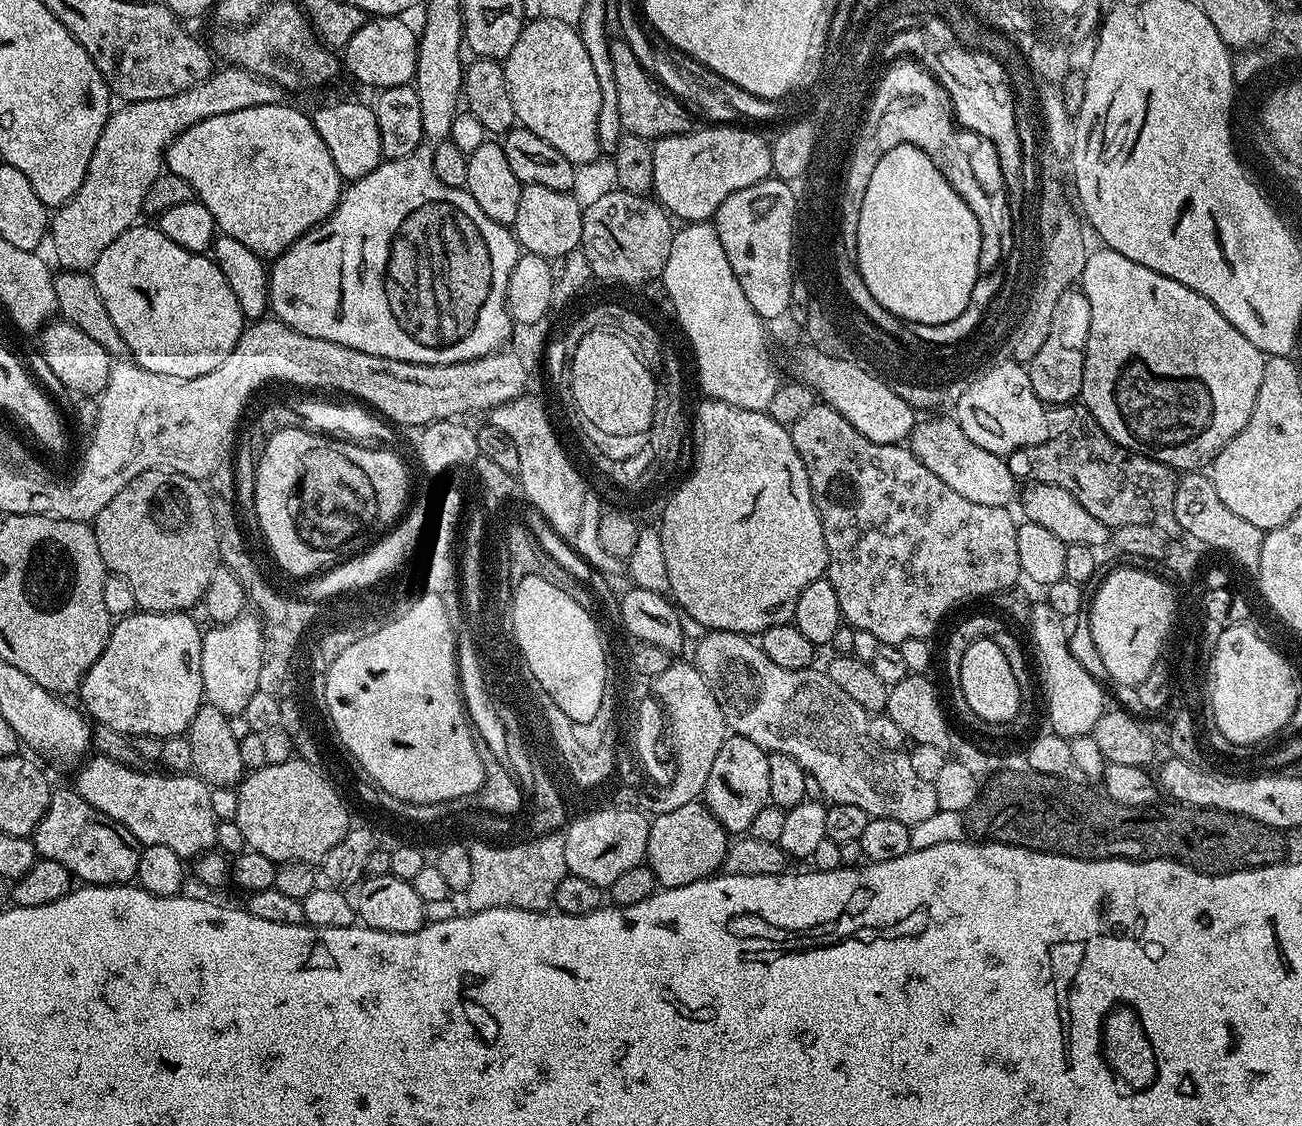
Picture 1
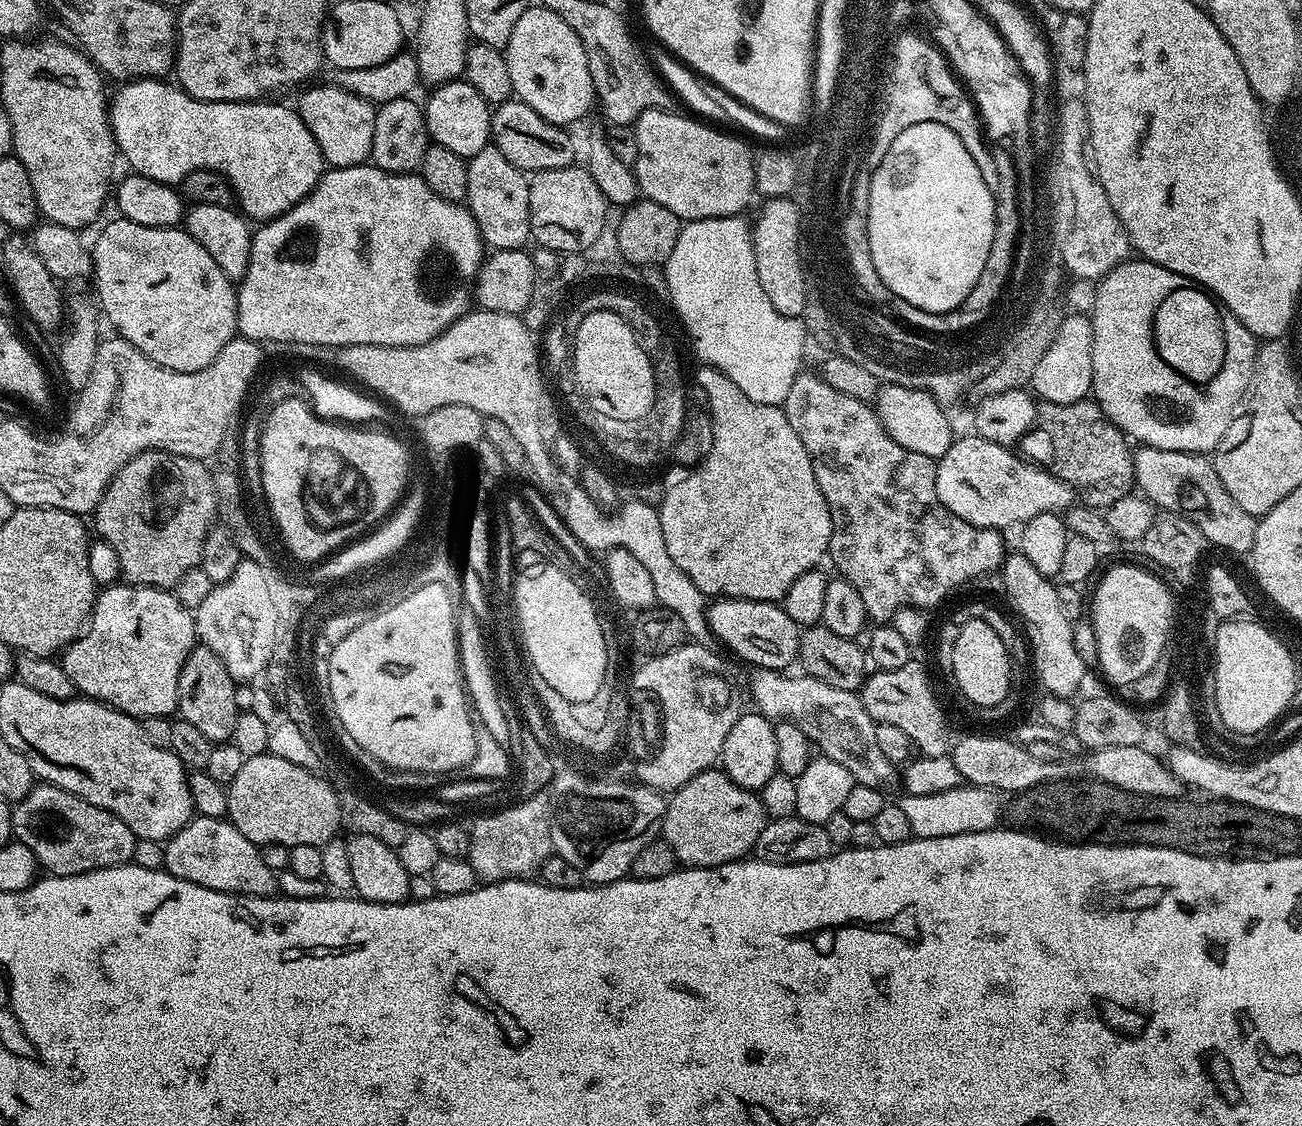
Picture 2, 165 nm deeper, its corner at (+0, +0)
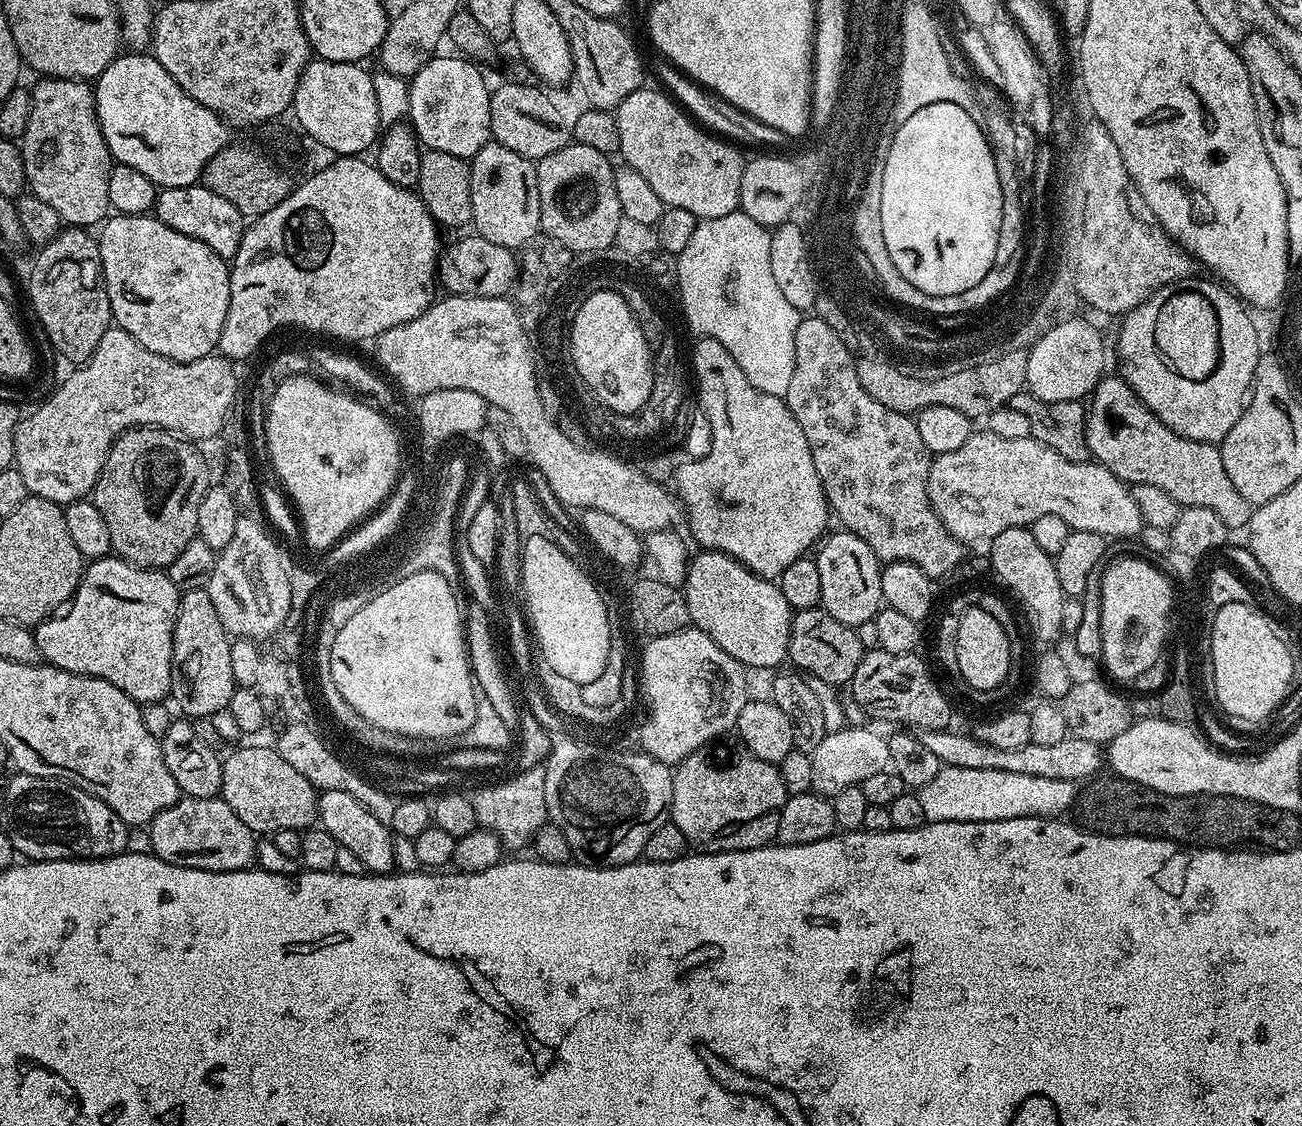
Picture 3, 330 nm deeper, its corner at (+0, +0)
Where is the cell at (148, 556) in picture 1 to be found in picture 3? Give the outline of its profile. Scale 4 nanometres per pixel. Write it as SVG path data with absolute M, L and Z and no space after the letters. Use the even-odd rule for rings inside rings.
M151 426L130 428L112 443L90 499L98 506L98 514L102 514L106 526L110 526L112 552L126 563L135 568L167 569L190 541L197 539L199 503L210 487L210 480L208 464L196 448L199 447L193 441L177 433Z

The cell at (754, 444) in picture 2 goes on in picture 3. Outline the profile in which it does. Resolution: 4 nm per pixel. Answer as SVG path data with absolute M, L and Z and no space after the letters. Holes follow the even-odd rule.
M712 340L701 342L700 348L696 348L696 366L700 372L702 402L708 404L716 445L712 447L708 460L684 462L684 472L678 478L678 490L684 492L686 506L692 508L688 532L700 543L701 549L726 554L742 562L742 566L754 574L776 580L786 566L809 555L813 545L825 535L828 516L830 520L828 499L824 497L818 470L814 470L810 442L806 442L798 418L790 414L783 399L753 386L750 378L742 374L742 366L738 366L720 344Z

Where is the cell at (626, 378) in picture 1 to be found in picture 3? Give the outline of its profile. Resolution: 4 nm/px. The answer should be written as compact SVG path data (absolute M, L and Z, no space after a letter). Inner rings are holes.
M603 288L601 292L590 294L590 296L582 302L581 306L579 306L578 312L574 314L571 332L574 366L577 367L578 374L581 376L585 386L596 388L596 396L604 396L604 401L611 405L610 411L619 412L622 415L635 408L640 408L640 404L644 404L644 396L648 396L648 356L644 356L644 340L640 340L641 333L642 330L630 310L630 306L626 306L624 299L622 299L615 290L610 288Z

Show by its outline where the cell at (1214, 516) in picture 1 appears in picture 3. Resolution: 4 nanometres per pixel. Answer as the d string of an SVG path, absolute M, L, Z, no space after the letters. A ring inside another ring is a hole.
M1119 374L1105 375L1092 393L1090 403L1084 429L1088 451L1095 463L1106 466L1110 474L1129 486L1158 486L1158 490L1170 494L1174 502L1185 508L1206 506L1206 510L1214 510L1230 530L1239 530L1248 521L1253 505L1248 504L1246 498L1238 494L1234 482L1230 482L1217 445L1182 438L1170 430L1132 393Z

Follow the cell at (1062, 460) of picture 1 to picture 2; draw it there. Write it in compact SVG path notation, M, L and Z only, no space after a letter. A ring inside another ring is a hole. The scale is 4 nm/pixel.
M1085 398L1069 404L1037 403L1036 423L1018 442L1021 453L1036 467L1044 469L1062 483L1069 484L1073 493L1080 496L1085 505L1097 510L1107 510L1111 504L1126 498L1133 491L1136 483L1133 449L1128 448L1129 441L1119 428L1115 428L1106 418L1106 414L1096 404L1095 399Z

